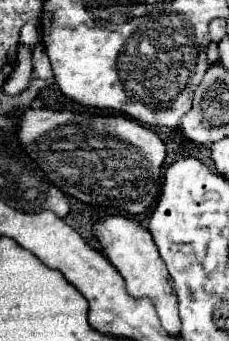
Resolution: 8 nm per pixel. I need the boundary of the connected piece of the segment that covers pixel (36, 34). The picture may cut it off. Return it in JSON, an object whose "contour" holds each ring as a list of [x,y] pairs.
{"contour":[[[27,21],[23,27],[21,27],[21,33],[19,33],[19,43],[33,49],[37,43],[41,41],[41,25],[39,21]]]}

